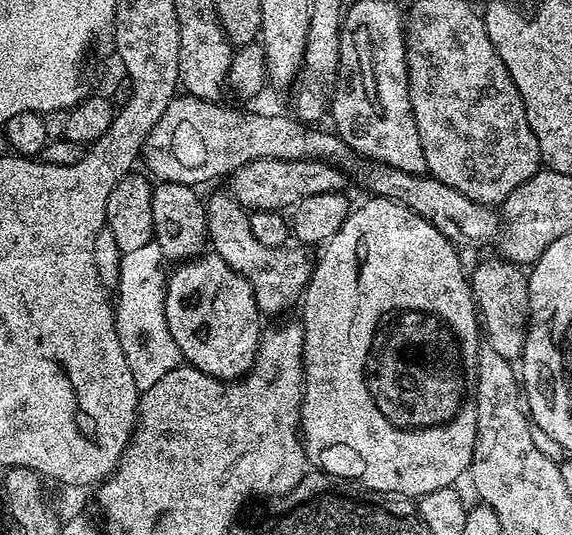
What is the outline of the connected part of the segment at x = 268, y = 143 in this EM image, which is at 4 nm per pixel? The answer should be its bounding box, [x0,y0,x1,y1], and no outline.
[141,96,500,246]

